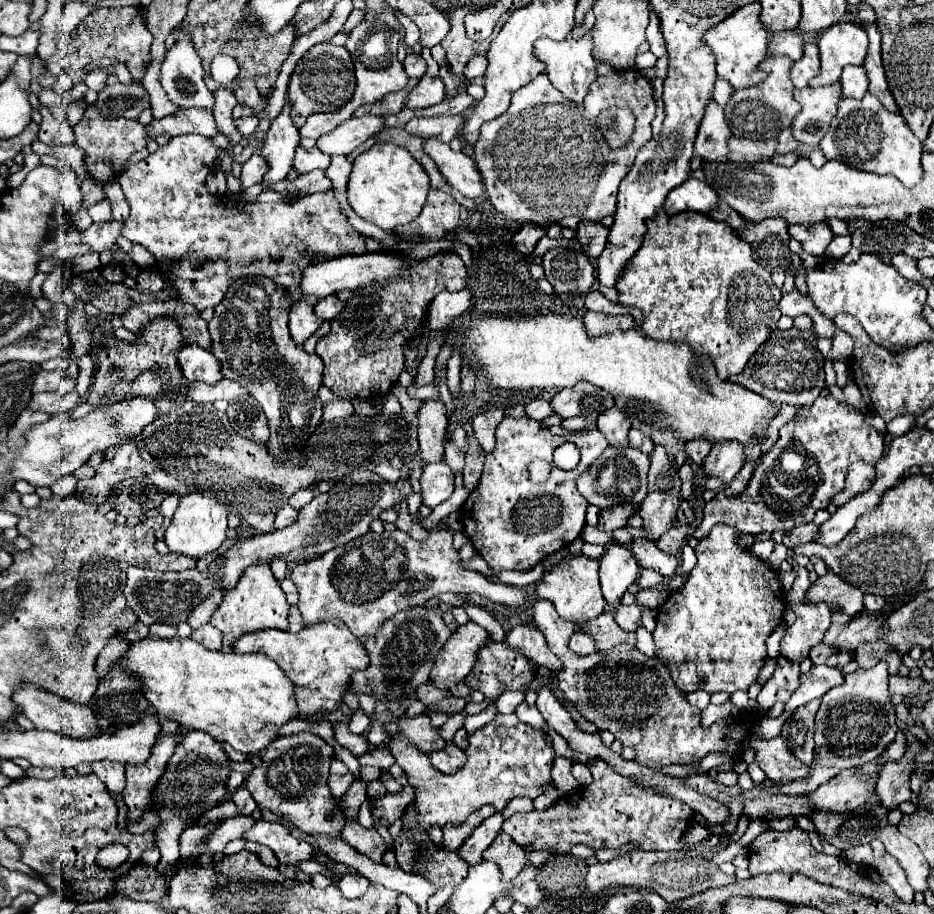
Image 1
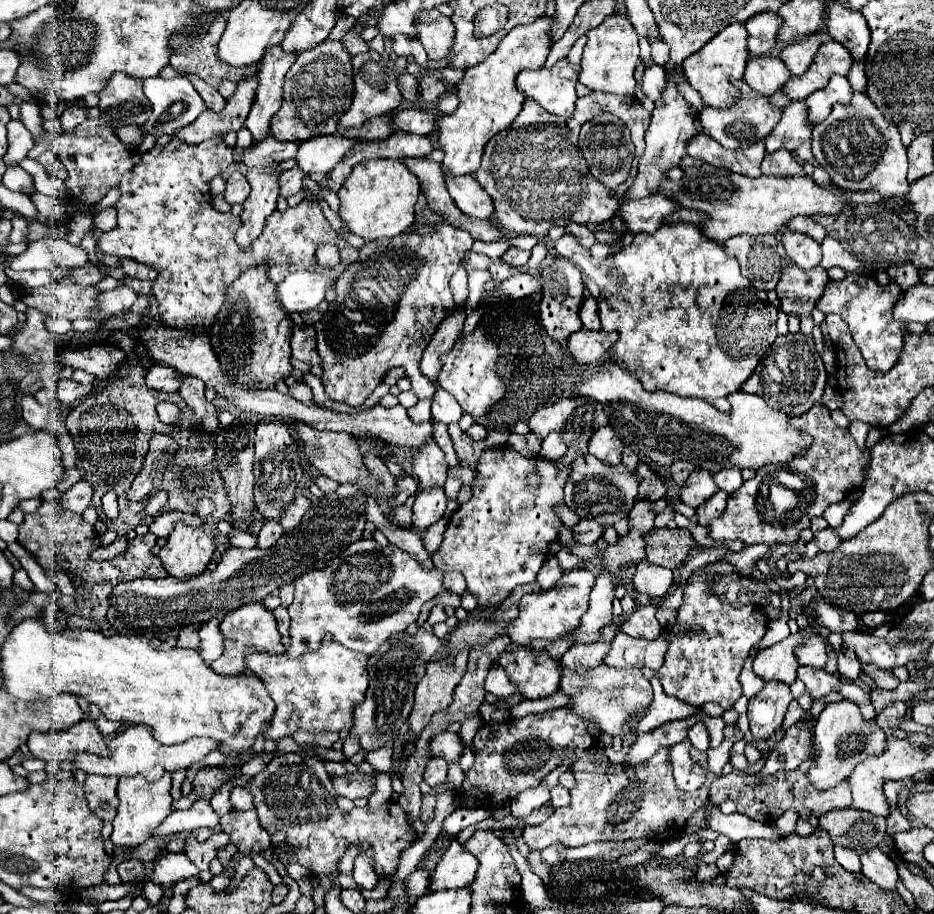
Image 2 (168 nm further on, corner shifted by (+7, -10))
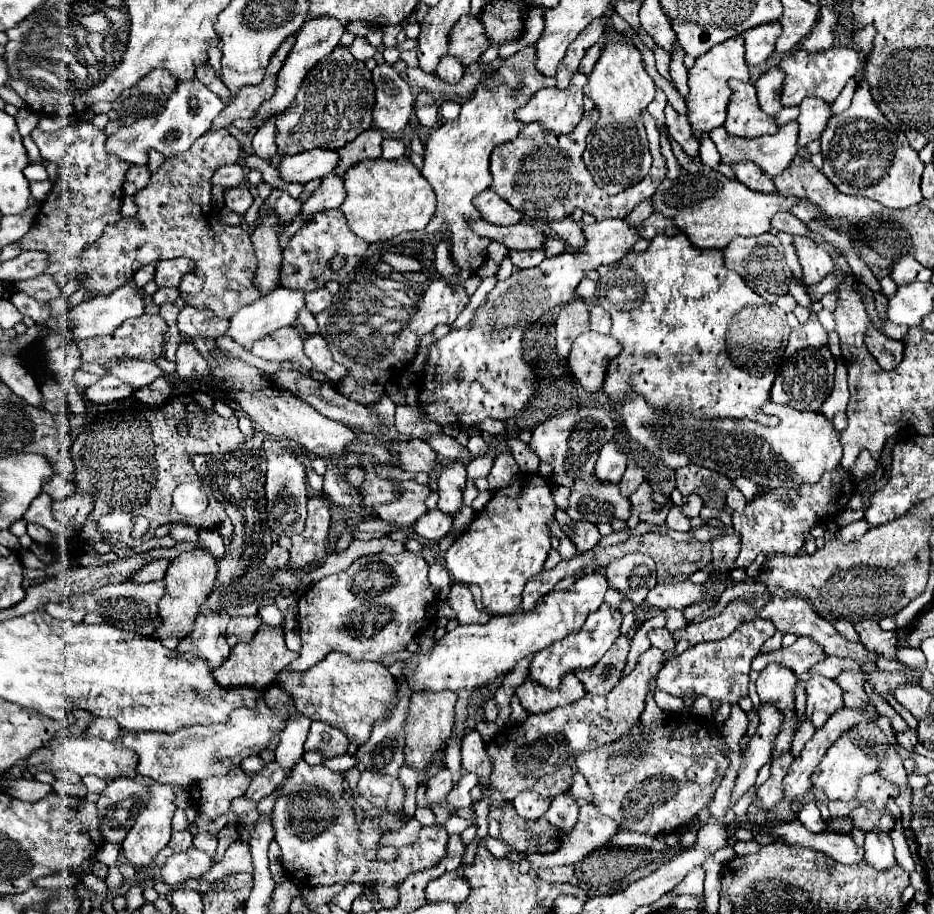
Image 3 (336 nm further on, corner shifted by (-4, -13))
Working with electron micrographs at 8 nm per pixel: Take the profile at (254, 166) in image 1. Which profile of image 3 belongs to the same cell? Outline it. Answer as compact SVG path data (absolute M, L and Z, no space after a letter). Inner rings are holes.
M236 186L236 188L230 188L224 192L224 204L236 212L236 214L246 214L246 210L252 206L252 196L248 192L248 186Z

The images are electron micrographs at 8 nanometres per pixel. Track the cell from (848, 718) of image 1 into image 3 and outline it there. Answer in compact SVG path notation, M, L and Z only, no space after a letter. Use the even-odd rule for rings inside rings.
M836 740L824 754L822 762L810 776L814 788L822 790L828 800L850 802L858 792L862 776L876 772L880 758L868 758L852 740Z

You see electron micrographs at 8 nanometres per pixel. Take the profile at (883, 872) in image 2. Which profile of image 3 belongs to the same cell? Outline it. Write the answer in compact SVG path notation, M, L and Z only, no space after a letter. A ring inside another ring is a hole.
M866 832L866 842L864 842L864 850L866 850L866 862L870 866L874 866L876 870L888 870L892 866L896 866L896 858L894 858L894 846L888 834L882 832Z

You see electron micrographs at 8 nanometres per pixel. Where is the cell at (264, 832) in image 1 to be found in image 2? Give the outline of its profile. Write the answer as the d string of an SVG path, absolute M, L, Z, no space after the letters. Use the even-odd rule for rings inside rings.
M219 831L213 833L207 841L199 843L195 839L187 839L187 847L185 853L189 855L189 859L199 867L199 869L209 869L209 863L219 855L219 849L223 849L225 845L229 845L229 837Z

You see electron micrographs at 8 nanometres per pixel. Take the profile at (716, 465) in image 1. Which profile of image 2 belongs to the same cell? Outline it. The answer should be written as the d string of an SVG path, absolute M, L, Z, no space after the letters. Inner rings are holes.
M695 469L687 483L681 487L681 501L691 505L691 507L699 507L703 501L707 501L709 497L713 497L719 487L717 483L713 481L713 471L707 471L707 469Z

